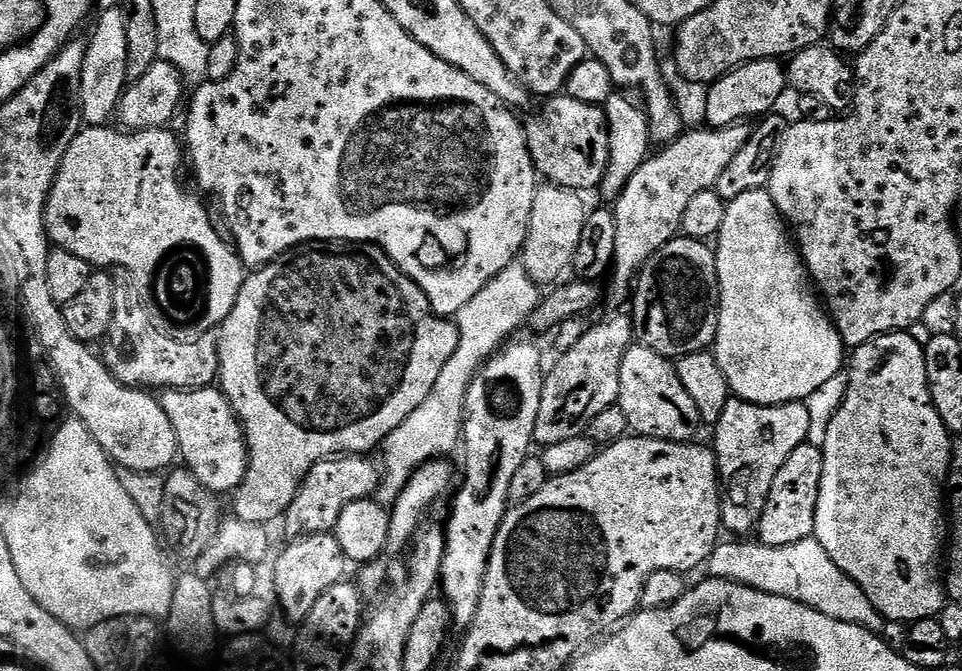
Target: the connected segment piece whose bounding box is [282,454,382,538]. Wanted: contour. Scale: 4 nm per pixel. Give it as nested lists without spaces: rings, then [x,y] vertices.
[[[345,454],[318,462],[300,483],[294,502],[282,517],[284,532],[288,538],[307,536],[310,532],[332,532],[343,507],[354,500],[371,497],[380,487],[381,469],[368,454]]]

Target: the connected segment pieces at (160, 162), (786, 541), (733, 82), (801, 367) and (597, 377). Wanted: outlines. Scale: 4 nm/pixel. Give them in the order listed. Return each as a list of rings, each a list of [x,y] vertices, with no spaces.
[[[81,127],[74,142],[70,142],[44,211],[49,241],[57,248],[70,250],[70,254],[78,254],[78,258],[97,269],[108,270],[113,267],[111,264],[117,264],[136,272],[143,281],[168,244],[176,244],[176,240],[192,240],[192,244],[200,244],[200,248],[208,252],[208,260],[212,260],[212,312],[226,319],[244,285],[246,265],[235,247],[216,233],[203,202],[199,200],[201,197],[195,191],[184,189],[180,181],[180,163],[183,160],[185,163],[186,156],[181,141],[178,136],[176,141],[175,134],[168,132],[172,130],[167,127],[135,130],[112,127]]]
[[[805,443],[786,458],[786,466],[778,470],[766,510],[756,525],[755,535],[766,546],[790,546],[809,539],[816,531],[816,507],[824,473],[824,453],[812,444]]]
[[[755,60],[749,64],[740,64],[732,72],[727,72],[721,80],[716,80],[707,89],[708,97],[704,100],[704,116],[707,127],[715,130],[731,124],[751,121],[751,116],[763,118],[773,111],[772,108],[784,96],[784,88],[789,87],[788,74],[785,65],[780,60]]]
[[[762,188],[750,190],[746,194],[738,194],[738,198],[727,201],[727,206],[726,218],[722,221],[722,230],[714,240],[718,286],[720,287],[720,317],[714,345],[714,355],[718,366],[722,366],[722,374],[726,374],[726,382],[733,397],[746,400],[751,404],[789,404],[795,400],[807,401],[808,396],[814,394],[814,390],[818,390],[818,386],[823,386],[829,378],[834,378],[834,374],[838,374],[845,367],[846,345],[844,340],[808,275],[808,265],[800,256],[797,241],[784,217],[781,216],[772,195]]]
[[[631,315],[608,316],[601,324],[584,332],[560,357],[553,368],[547,369],[542,386],[542,403],[534,421],[534,441],[541,449],[578,438],[587,433],[590,422],[606,406],[620,398],[622,358],[634,343]]]

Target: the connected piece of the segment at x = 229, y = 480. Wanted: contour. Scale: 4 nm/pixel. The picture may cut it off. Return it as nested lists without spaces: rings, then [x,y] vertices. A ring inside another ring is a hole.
[[[219,387],[173,388],[165,391],[159,402],[174,426],[179,459],[196,475],[196,481],[213,494],[235,490],[248,469],[248,442],[240,419]]]

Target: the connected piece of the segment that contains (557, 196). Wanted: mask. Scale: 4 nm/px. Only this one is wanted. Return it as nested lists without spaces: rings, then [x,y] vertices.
[[[545,183],[537,187],[534,206],[530,210],[530,226],[522,249],[522,263],[534,283],[541,286],[555,285],[561,279],[559,276],[572,268],[572,259],[586,217],[584,198],[572,188],[559,188],[557,184]]]

